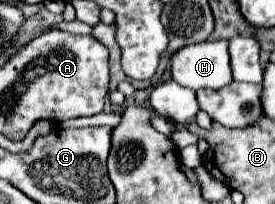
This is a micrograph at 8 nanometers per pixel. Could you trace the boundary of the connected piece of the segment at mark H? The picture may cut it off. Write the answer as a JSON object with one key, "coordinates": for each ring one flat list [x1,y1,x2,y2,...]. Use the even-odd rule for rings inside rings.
{"coordinates":[[207,40,189,44,171,54,173,80,191,90,221,88,231,82,227,40]]}

